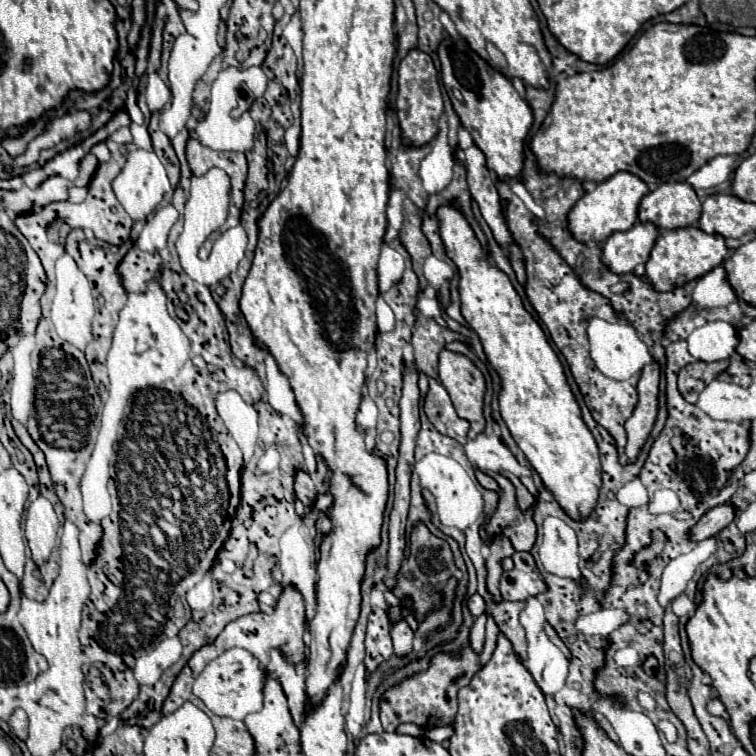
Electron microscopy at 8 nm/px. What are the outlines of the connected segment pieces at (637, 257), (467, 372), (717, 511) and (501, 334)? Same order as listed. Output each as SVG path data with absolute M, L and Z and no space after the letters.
M637 221L629 231L623 231L623 233L613 233L607 241L605 241L605 245L603 245L603 261L609 265L609 269L613 271L613 273L631 273L637 265L643 265L643 263L647 263L647 259L649 259L649 253L651 253L651 249L653 249L653 245L655 245L655 239L657 239L657 235L659 235L659 229L653 225L653 223L641 223L641 221Z
M443 349L439 353L439 379L447 389L457 415L471 423L469 435L479 435L485 429L485 377L479 367L469 357Z
M721 503L713 509L709 509L701 521L691 529L691 539L695 541L703 541L707 537L719 535L731 521L735 519L735 509L729 503Z
M451 205L441 207L437 217L447 255L461 273L461 313L469 327L481 337L489 363L501 375L501 417L515 443L541 477L545 489L553 495L561 509L573 521L585 521L597 505L601 463L597 443L581 419L581 409L567 385L563 365L551 349L539 323L525 311L509 277L485 259L479 241L459 209Z

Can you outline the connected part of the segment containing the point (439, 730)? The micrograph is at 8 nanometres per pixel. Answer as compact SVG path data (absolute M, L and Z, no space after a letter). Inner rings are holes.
M433 727L425 735L435 743L443 743L445 739L449 739L453 735L453 727Z

